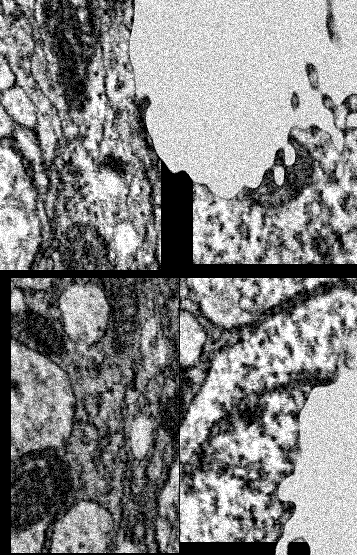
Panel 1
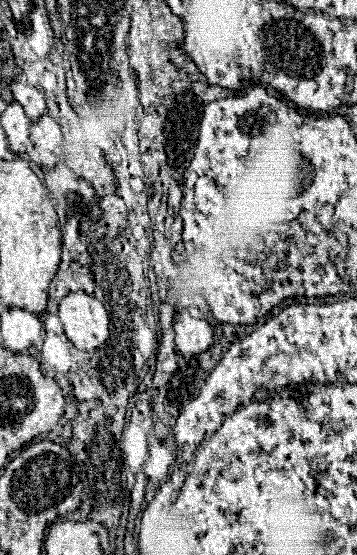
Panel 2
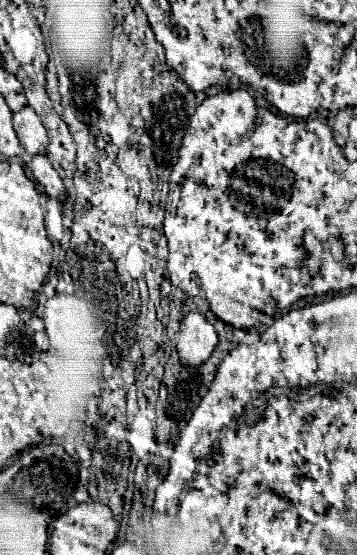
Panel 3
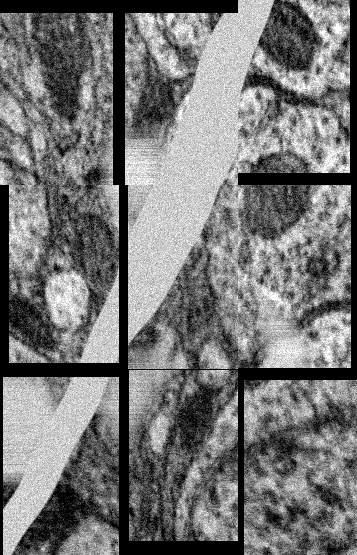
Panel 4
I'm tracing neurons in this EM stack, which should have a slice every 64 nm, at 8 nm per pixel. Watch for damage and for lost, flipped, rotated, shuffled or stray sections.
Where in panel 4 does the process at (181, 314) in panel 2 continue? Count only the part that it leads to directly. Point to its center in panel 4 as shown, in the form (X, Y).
(215, 364)

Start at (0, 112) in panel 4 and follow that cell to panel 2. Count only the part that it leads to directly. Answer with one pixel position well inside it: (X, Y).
(47, 134)

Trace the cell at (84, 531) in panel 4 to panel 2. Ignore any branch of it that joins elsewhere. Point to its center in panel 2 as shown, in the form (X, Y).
(76, 551)

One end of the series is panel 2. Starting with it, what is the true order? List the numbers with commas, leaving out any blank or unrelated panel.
2, 3, 1, 4

